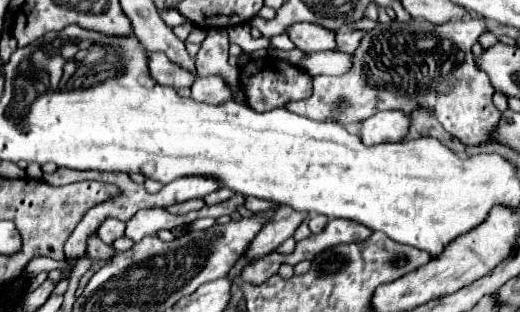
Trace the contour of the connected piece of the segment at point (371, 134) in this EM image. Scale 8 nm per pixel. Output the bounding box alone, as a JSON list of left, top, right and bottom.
[359,110,411,144]

